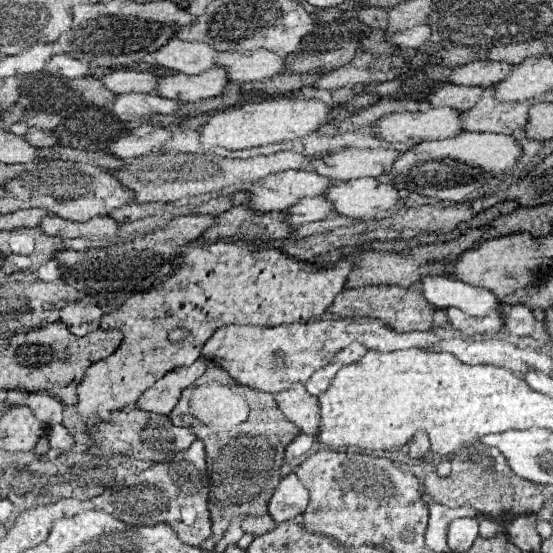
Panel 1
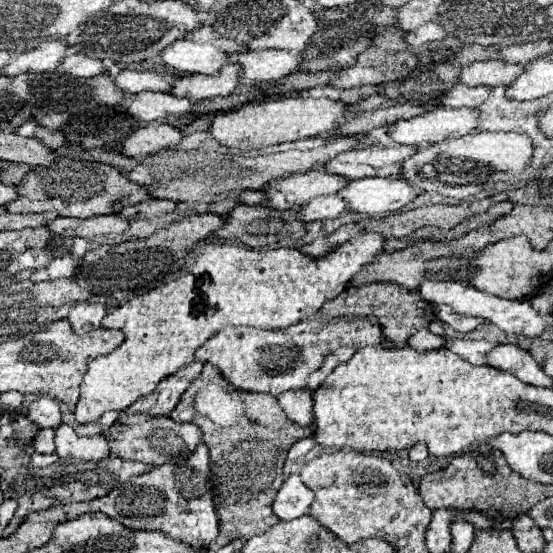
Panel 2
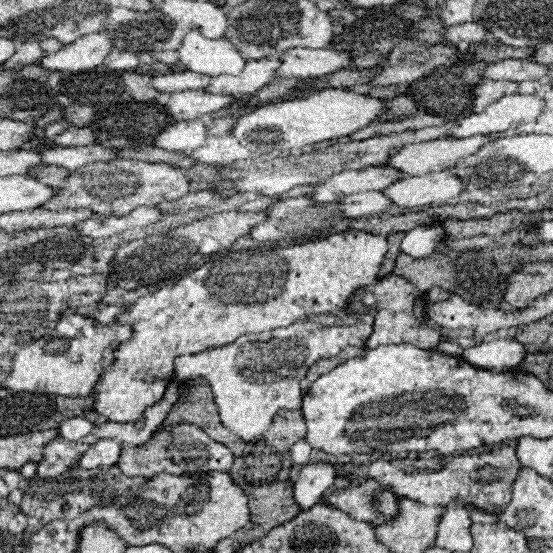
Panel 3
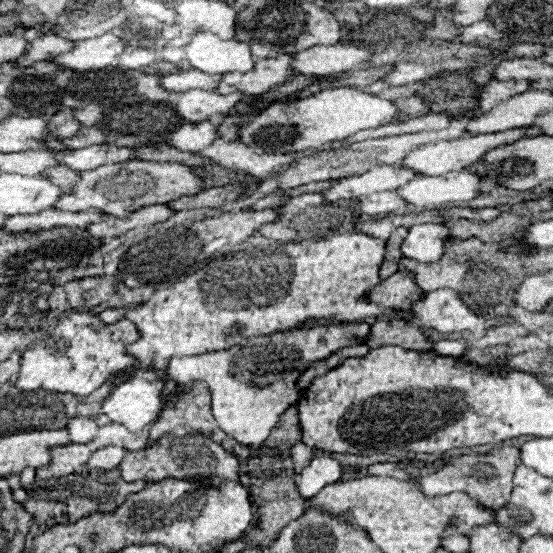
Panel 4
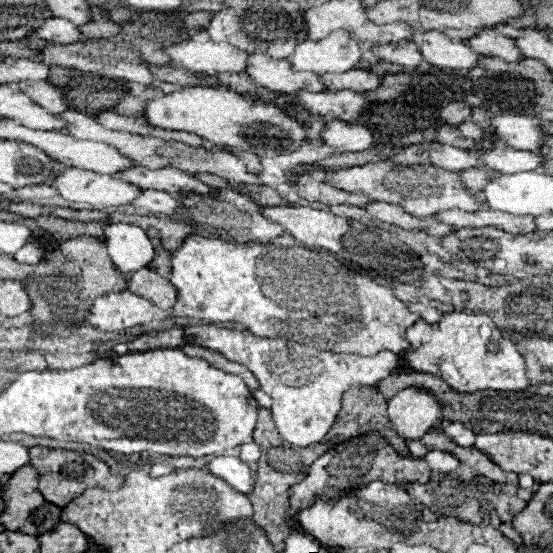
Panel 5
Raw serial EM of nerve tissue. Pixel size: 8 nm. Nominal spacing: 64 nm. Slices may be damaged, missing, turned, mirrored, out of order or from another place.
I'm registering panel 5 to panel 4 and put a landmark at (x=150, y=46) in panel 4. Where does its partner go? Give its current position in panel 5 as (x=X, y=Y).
(x=402, y=46)

